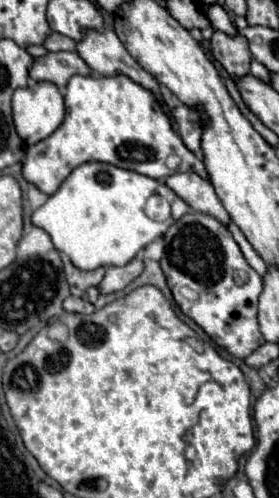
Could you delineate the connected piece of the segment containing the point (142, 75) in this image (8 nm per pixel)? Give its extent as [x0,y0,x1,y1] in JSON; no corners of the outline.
[77,28,161,100]

